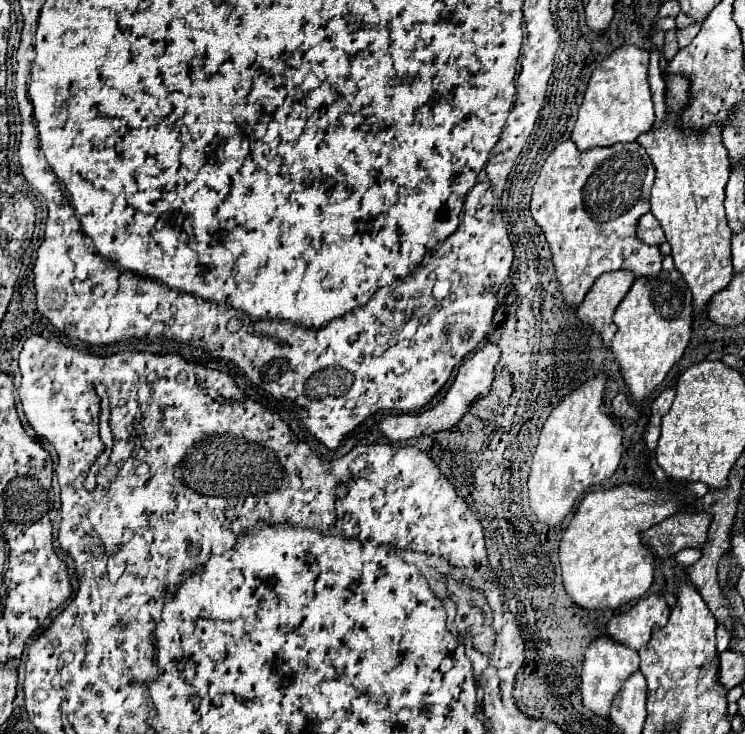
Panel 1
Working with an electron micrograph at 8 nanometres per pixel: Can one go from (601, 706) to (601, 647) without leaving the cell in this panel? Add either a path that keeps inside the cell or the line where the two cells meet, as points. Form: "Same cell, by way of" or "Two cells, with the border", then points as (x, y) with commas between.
Same cell, by way of (610, 654)

